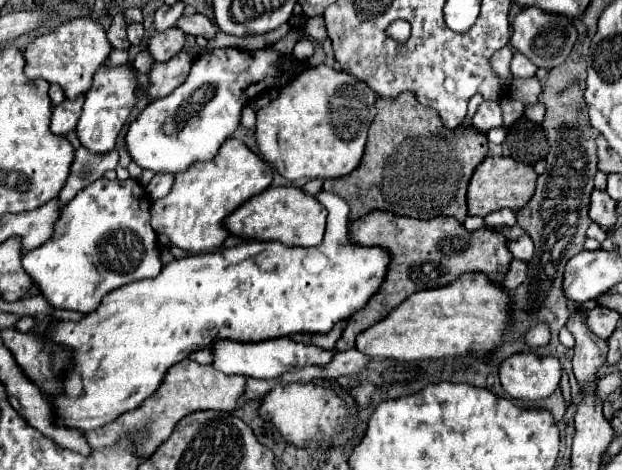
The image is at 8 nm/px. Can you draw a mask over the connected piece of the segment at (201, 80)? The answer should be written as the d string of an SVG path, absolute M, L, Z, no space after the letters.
M225 47L225 49L213 49L207 53L201 53L197 61L193 63L193 69L183 85L179 85L173 93L169 93L163 99L151 101L143 113L131 123L125 143L129 149L131 159L141 167L141 169L151 169L153 173L183 173L187 171L193 163L199 161L211 161L221 147L221 143L237 129L239 125L239 115L241 109L247 105L249 95L247 89L251 85L259 85L259 89L273 89L279 83L285 83L293 77L293 71L283 73L279 71L279 61L281 55L269 49L257 49L257 51L241 51L235 47Z

